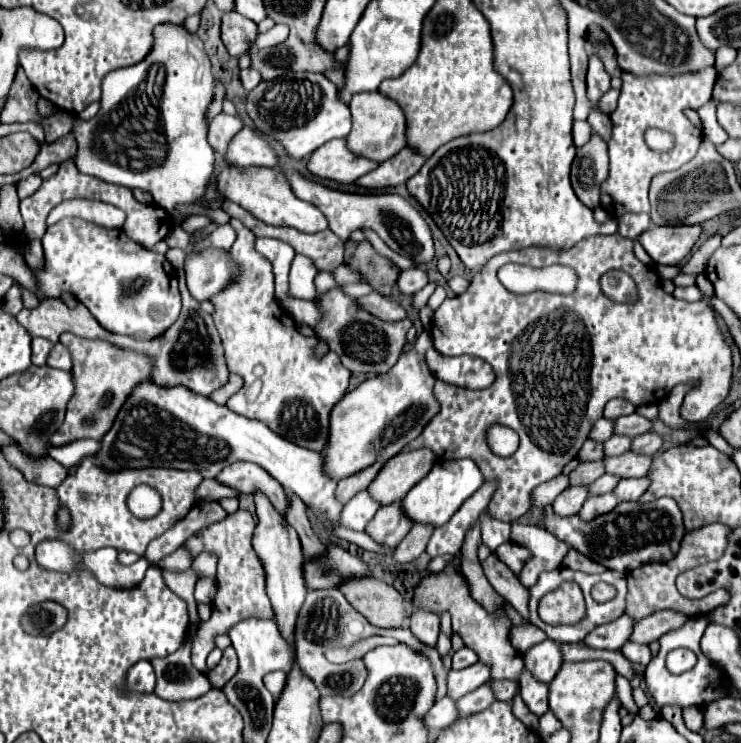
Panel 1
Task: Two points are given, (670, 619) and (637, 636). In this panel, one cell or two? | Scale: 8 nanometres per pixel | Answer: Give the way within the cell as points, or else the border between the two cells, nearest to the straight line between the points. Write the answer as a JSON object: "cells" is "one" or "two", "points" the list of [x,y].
{"cells":"one","points":[[654,632]]}

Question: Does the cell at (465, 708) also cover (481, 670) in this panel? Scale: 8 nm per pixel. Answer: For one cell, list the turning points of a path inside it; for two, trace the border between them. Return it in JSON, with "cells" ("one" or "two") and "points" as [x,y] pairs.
{"cells":"two","points":[[456,702],[464,697],[464,695],[475,691],[484,683],[489,682]]}

